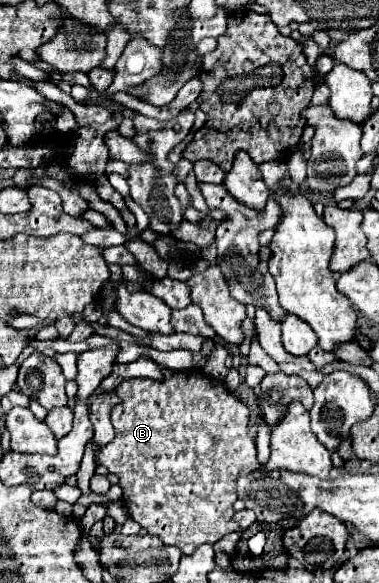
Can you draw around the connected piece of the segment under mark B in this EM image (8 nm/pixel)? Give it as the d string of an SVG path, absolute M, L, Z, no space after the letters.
M159 365L163 381L157 379L127 379L117 385L115 393L121 403L111 411L115 439L103 445L95 461L119 477L123 489L123 505L149 535L159 537L167 545L179 547L191 555L201 543L215 543L231 531L239 531L233 521L233 503L237 499L235 479L261 467L257 461L255 441L249 437L249 409L235 397L223 381L209 377L203 369L173 371Z

